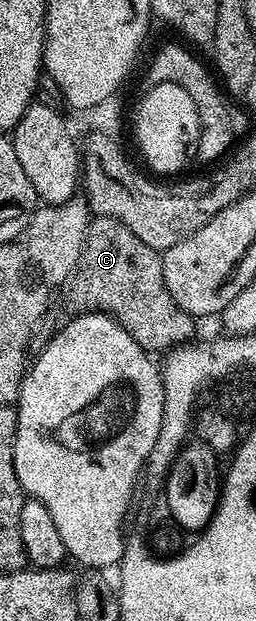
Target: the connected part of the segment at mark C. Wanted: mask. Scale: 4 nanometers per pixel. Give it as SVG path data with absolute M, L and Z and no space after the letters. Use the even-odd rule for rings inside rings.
M95 217L86 230L78 266L68 283L68 306L69 302L75 315L109 314L147 352L169 352L193 339L196 319L172 300L164 284L161 253L111 218Z

